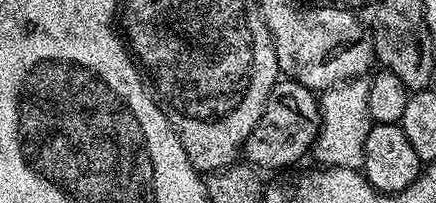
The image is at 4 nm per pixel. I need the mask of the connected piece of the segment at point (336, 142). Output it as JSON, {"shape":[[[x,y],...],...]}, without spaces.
{"shape":[[[354,78],[351,82],[342,82],[332,90],[322,91],[319,98],[319,135],[313,147],[313,158],[320,167],[349,168],[362,171],[365,160],[365,136],[372,128],[369,116],[369,84],[371,78]]]}

